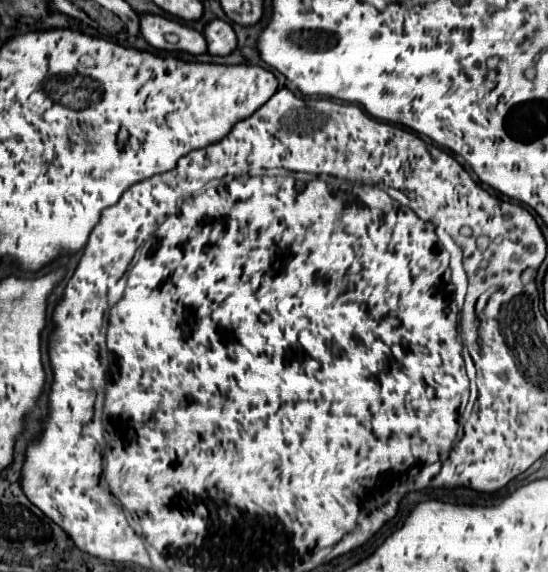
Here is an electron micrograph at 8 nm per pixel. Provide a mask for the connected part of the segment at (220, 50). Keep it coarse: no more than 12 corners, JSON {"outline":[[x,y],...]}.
{"outline":[[208,20],[204,38],[208,52],[230,54],[236,34],[224,20]]}

